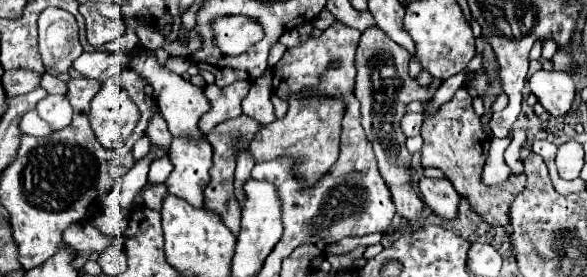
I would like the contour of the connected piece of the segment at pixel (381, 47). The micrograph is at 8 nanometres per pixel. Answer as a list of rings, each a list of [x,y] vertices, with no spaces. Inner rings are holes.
[[[371,27],[361,33],[361,41],[355,55],[357,79],[355,79],[355,97],[361,103],[361,125],[365,129],[367,139],[373,145],[379,173],[391,189],[397,213],[415,223],[423,215],[423,201],[419,193],[413,189],[413,173],[411,173],[411,153],[405,147],[405,133],[399,127],[399,119],[405,115],[405,107],[411,101],[431,101],[435,91],[441,87],[441,81],[431,81],[429,87],[421,87],[415,79],[409,77],[409,61],[411,55],[399,47],[395,41],[387,39],[379,27]]]

